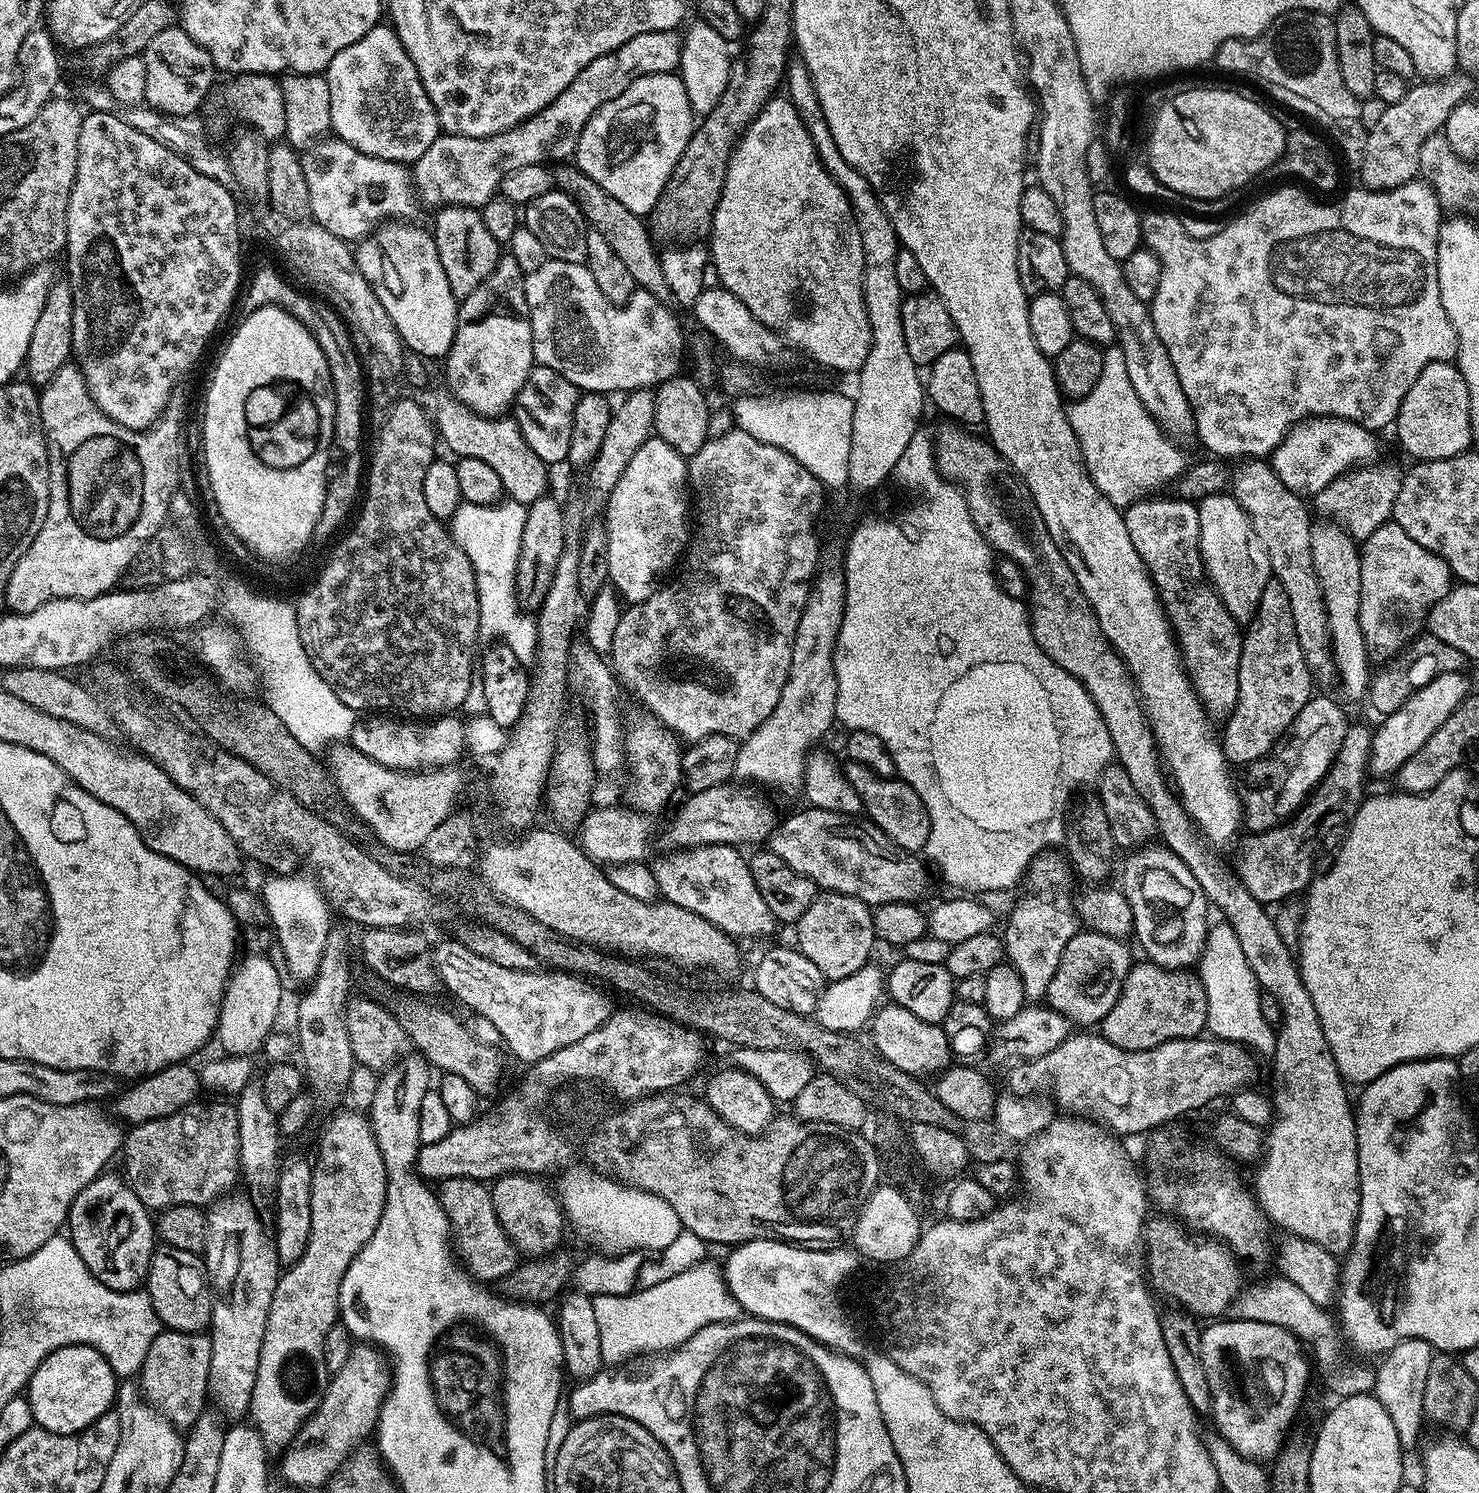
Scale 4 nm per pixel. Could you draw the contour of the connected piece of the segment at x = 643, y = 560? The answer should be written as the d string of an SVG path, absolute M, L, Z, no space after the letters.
M659 438L647 440L627 463L626 470L622 472L618 484L614 486L607 508L602 513L602 520L605 520L603 523L608 533L610 550L608 579L611 587L628 604L640 604L643 600L648 600L665 579L663 576L675 566L676 559L678 564L685 555L690 543L690 485L685 457L680 456L678 450L674 450L674 446L666 446L666 442Z

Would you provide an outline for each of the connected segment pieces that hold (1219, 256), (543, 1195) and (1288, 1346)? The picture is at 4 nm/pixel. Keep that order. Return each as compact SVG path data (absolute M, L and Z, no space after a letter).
M1414 179L1414 180L1411 180L1411 182L1410 182L1410 183L1409 183L1409 184L1403 184L1403 185L1402 185L1402 186L1398 186L1398 187L1397 187L1397 188L1395 188L1395 189L1394 189L1394 190L1390 190L1390 191L1389 191L1389 192L1370 192L1370 191L1368 191L1368 189L1367 189L1367 188L1365 188L1365 187L1363 187L1363 186L1356 186L1356 189L1354 189L1354 190L1353 190L1353 192L1348 192L1348 193L1346 193L1346 194L1345 194L1345 196L1344 196L1344 197L1342 197L1342 198L1341 198L1341 200L1340 200L1340 201L1338 201L1338 202L1337 202L1337 204L1319 204L1319 202L1318 202L1318 201L1316 201L1316 200L1311 200L1311 198L1310 198L1310 197L1308 197L1308 196L1307 196L1307 194L1308 194L1308 195L1309 195L1309 193L1308 193L1308 192L1307 192L1307 191L1305 191L1305 189L1304 189L1304 188L1303 188L1303 187L1300 187L1300 186L1280 186L1280 187L1288 187L1288 188L1280 188L1280 189L1278 189L1278 190L1277 190L1277 192L1272 192L1272 193L1270 193L1270 194L1269 194L1269 196L1264 196L1264 197L1262 197L1262 198L1261 198L1261 200L1260 200L1260 201L1258 201L1258 202L1257 202L1257 204L1256 204L1256 205L1254 205L1254 206L1253 206L1253 208L1248 208L1248 209L1246 209L1246 210L1245 210L1245 212L1244 212L1244 213L1242 213L1242 214L1241 214L1241 216L1236 216L1236 215L1233 215L1233 216L1232 216L1232 217L1231 217L1231 219L1232 219L1232 218L1233 218L1233 220L1232 220L1232 221L1230 221L1230 222L1229 222L1229 224L1228 224L1228 225L1226 225L1226 226L1225 226L1225 228L1220 228L1220 229L1218 229L1218 230L1217 230L1217 232L1216 232L1216 233L1214 233L1214 234L1213 234L1213 236L1204 236L1204 237L1202 237L1202 238L1201 238L1201 240L1199 240L1199 238L1198 238L1198 237L1196 237L1196 236L1188 236L1188 232L1187 232L1187 230L1186 230L1186 229L1184 229L1184 224L1183 224L1183 222L1182 222L1182 221L1180 221L1180 220L1179 220L1179 218L1178 218L1178 217L1176 217L1176 216L1171 216L1171 214L1170 214L1170 213L1168 213L1168 212L1148 212L1148 213L1147 213L1147 212L1146 212L1146 211L1145 211L1145 212L1144 212L1144 213L1143 213L1143 215L1141 215L1141 218L1140 218L1140 239L1141 239L1141 241L1142 241L1142 244L1143 244L1143 247L1146 247L1146 248L1148 248L1148 249L1150 249L1150 250L1151 250L1151 251L1152 251L1152 252L1153 252L1153 254L1154 254L1154 255L1155 255L1155 256L1156 256L1156 258L1157 258L1157 260L1158 260L1158 262L1159 262L1159 263L1160 263L1160 266L1161 266L1161 268L1162 268L1162 278L1158 278L1158 294L1154 294L1154 298L1153 298L1153 299L1152 299L1152 303L1151 303L1151 305L1150 305L1150 307L1151 307L1151 309L1152 309L1152 317L1153 317L1153 318L1154 318L1154 330L1158 330L1158 338L1162 338L1162 346L1166 346L1166 354L1170 354L1170 362L1174 362L1174 371L1176 371L1176 373L1178 373L1178 382L1182 382L1182 390L1186 390L1186 398L1187 398L1187 399L1188 399L1188 401L1189 401L1189 402L1190 402L1190 406L1191 406L1191 407L1192 407L1192 413L1193 413L1193 414L1194 414L1194 422L1195 422L1195 423L1196 423L1196 434L1195 434L1195 439L1196 439L1196 440L1197 440L1197 441L1199 441L1199 440L1201 440L1201 442L1202 442L1202 443L1204 443L1204 444L1205 444L1205 446L1206 446L1206 447L1208 447L1208 448L1209 448L1209 450L1210 450L1210 451L1212 451L1212 452L1209 452L1209 453L1211 453L1211 455L1212 455L1212 456L1213 456L1213 457L1216 457L1216 458L1229 458L1229 457L1228 457L1228 456L1236 456L1236 457L1235 457L1235 458L1264 458L1264 457L1267 457L1267 456L1268 456L1268 455L1269 455L1269 454L1270 454L1270 453L1272 453L1272 452L1273 452L1273 451L1274 451L1274 450L1275 450L1275 449L1276 449L1276 447L1277 447L1277 446L1278 446L1278 445L1280 445L1280 443L1282 443L1282 442L1283 442L1283 440L1284 440L1284 435L1285 435L1285 434L1287 434L1287 433L1288 433L1288 432L1289 432L1289 430L1291 430L1291 429L1292 429L1292 425L1293 425L1293 424L1299 424L1299 423L1300 423L1300 421L1302 421L1302 420L1306 420L1306 419L1309 419L1309 418L1311 418L1311 417L1314 417L1314 416L1337 416L1337 417L1338 417L1338 418L1342 418L1342 419L1343 419L1343 420L1352 420L1352 421L1354 421L1354 422L1355 422L1355 424L1360 424L1360 425L1361 425L1361 426L1363 426L1363 427L1364 427L1364 428L1367 428L1367 429L1369 429L1369 430L1377 430L1377 429L1376 429L1376 428L1384 428L1384 427L1386 427L1386 426L1387 426L1387 424L1388 424L1388 427L1389 427L1389 425L1391 425L1391 424L1392 424L1392 423L1393 423L1393 421L1395 421L1395 419L1396 419L1396 415L1397 415L1397 414L1398 414L1398 410L1399 410L1399 409L1400 409L1400 407L1401 407L1401 406L1402 406L1402 398L1406 398L1406 390L1410 390L1410 386L1414 386L1414 378L1418 378L1418 374L1422 374L1422 370L1426 370L1426 366L1430 366L1430 365L1431 365L1431 364L1433 364L1433 363L1434 363L1434 362L1442 362L1442 361L1443 361L1443 360L1446 360L1446 361L1449 361L1449 362L1452 362L1452 361L1455 361L1455 358L1456 358L1456 331L1455 331L1455 330L1454 330L1454 326L1453 326L1453 325L1452 325L1452 323L1451 323L1451 322L1450 322L1450 318L1449 318L1449 317L1448 317L1448 315L1447 315L1447 314L1446 314L1446 310L1445 310L1445 309L1444 309L1444 307L1443 307L1443 306L1442 306L1442 298L1441 298L1441 297L1440 297L1440 291L1439 291L1439 290L1438 290L1438 234L1439 234L1439 233L1440 233L1440 226L1441 226L1441 223L1442 223L1442 209L1441 209L1441 206L1440 206L1440 204L1439 204L1439 202L1438 202L1438 201L1437 201L1437 200L1436 200L1436 195L1435 195L1435 194L1434 194L1434 193L1432 193L1432 189L1431 189L1431 188L1429 188L1429 187L1428 187L1428 185L1427 185L1427 184L1425 184L1425 183L1423 183L1423 182L1421 182L1421 181L1420 181L1420 180L1419 180L1419 179Z
M509 1174L500 1177L491 1185L494 1214L502 1226L502 1230L516 1247L517 1253L528 1258L546 1257L557 1251L564 1244L564 1228L566 1217L560 1201L555 1195L548 1193L543 1179L529 1178L524 1174Z
M1227 1318L1217 1319L1209 1328L1205 1327L1200 1333L1200 1341L1202 1342L1202 1366L1206 1370L1206 1382L1210 1382L1210 1394L1212 1395L1212 1410L1210 1413L1211 1419L1216 1419L1214 1424L1215 1431L1219 1432L1220 1437L1234 1446L1234 1450L1238 1450L1238 1454L1242 1454L1248 1460L1255 1460L1257 1462L1271 1461L1275 1458L1280 1448L1283 1447L1289 1432L1297 1423L1298 1416L1296 1411L1300 1408L1300 1403L1304 1400L1304 1391L1308 1388L1308 1362L1310 1366L1309 1357L1306 1355L1302 1344L1297 1340L1294 1332L1283 1329L1282 1326L1267 1325L1265 1322L1252 1322L1229 1320Z

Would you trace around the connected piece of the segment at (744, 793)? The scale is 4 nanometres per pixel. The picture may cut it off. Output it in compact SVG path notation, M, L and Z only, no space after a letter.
M731 783L719 784L718 786L710 786L710 790L702 790L701 792L693 792L687 798L688 801L685 802L684 805L681 806L680 809L676 812L676 822L674 824L674 828L676 830L676 836L679 841L677 843L681 847L699 847L701 844L730 844L733 846L745 846L744 844L756 844L752 846L760 846L760 844L769 839L771 837L772 831L776 829L778 823L778 815L776 816L776 812L772 809L772 804L767 800L766 797L763 796L760 792L755 792L755 787L752 786L740 786L744 788L732 788L733 785Z

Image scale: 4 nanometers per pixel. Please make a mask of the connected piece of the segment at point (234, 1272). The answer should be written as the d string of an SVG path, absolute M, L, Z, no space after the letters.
M236 1195L217 1199L207 1209L208 1237L202 1253L215 1300L210 1325L212 1353L208 1395L211 1403L216 1403L215 1411L225 1421L232 1420L228 1422L240 1422L249 1415L266 1318L282 1271L273 1233L264 1229L255 1206Z

